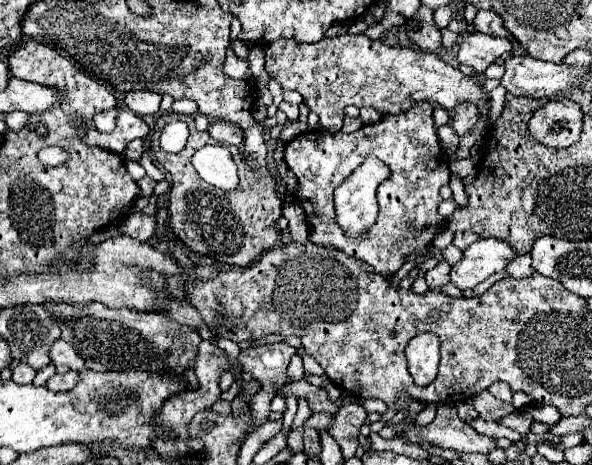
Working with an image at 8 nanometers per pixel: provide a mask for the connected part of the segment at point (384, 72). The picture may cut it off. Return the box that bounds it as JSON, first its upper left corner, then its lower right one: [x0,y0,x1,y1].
[266,34,488,132]

